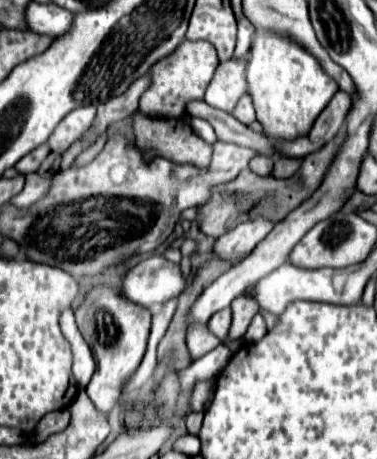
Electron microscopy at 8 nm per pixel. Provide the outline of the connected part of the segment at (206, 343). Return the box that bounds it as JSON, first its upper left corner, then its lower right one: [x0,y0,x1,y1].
[187,326,221,360]

